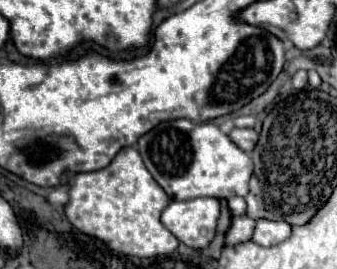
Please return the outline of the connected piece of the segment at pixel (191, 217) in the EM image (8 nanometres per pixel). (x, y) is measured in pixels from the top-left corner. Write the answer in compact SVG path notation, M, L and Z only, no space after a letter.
M194 198L186 202L172 200L162 212L162 224L186 246L206 248L216 238L216 224L220 218L220 200L216 198Z

